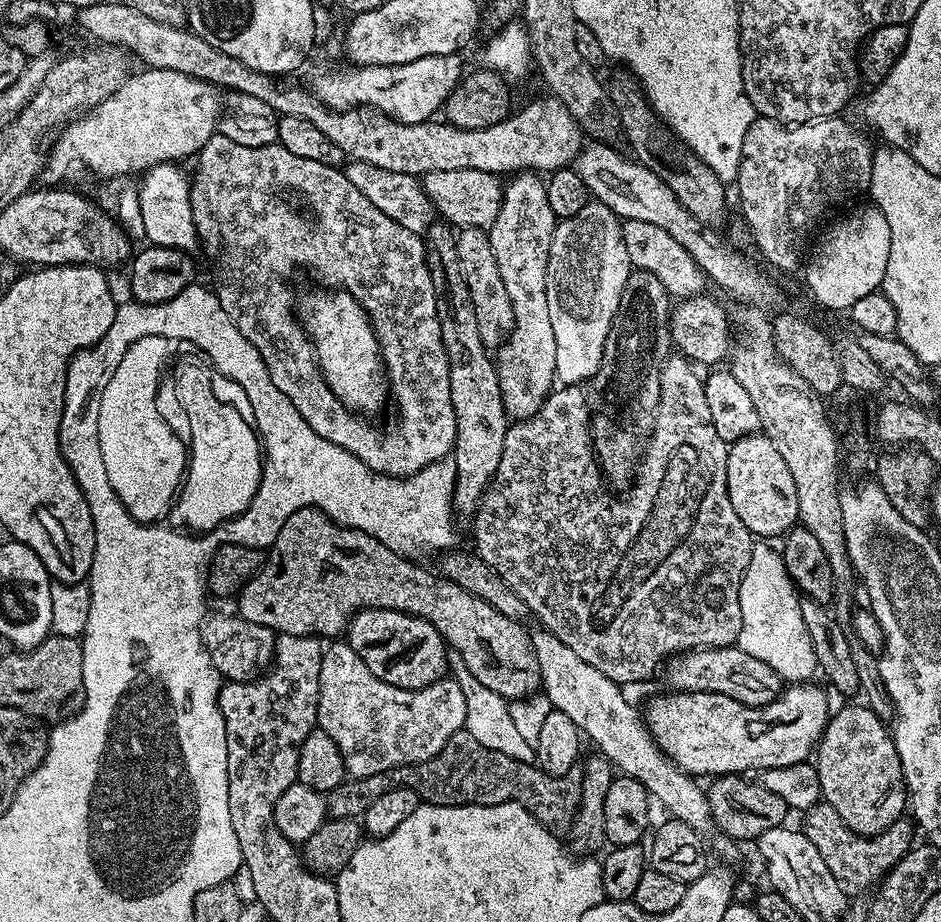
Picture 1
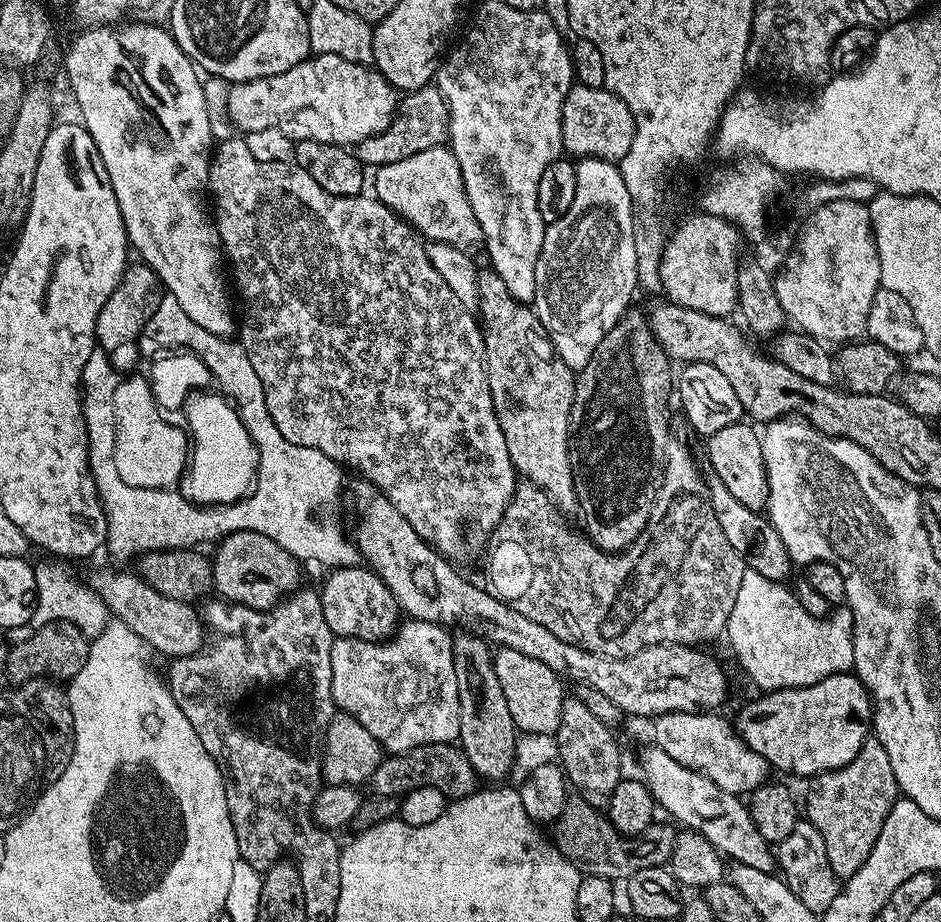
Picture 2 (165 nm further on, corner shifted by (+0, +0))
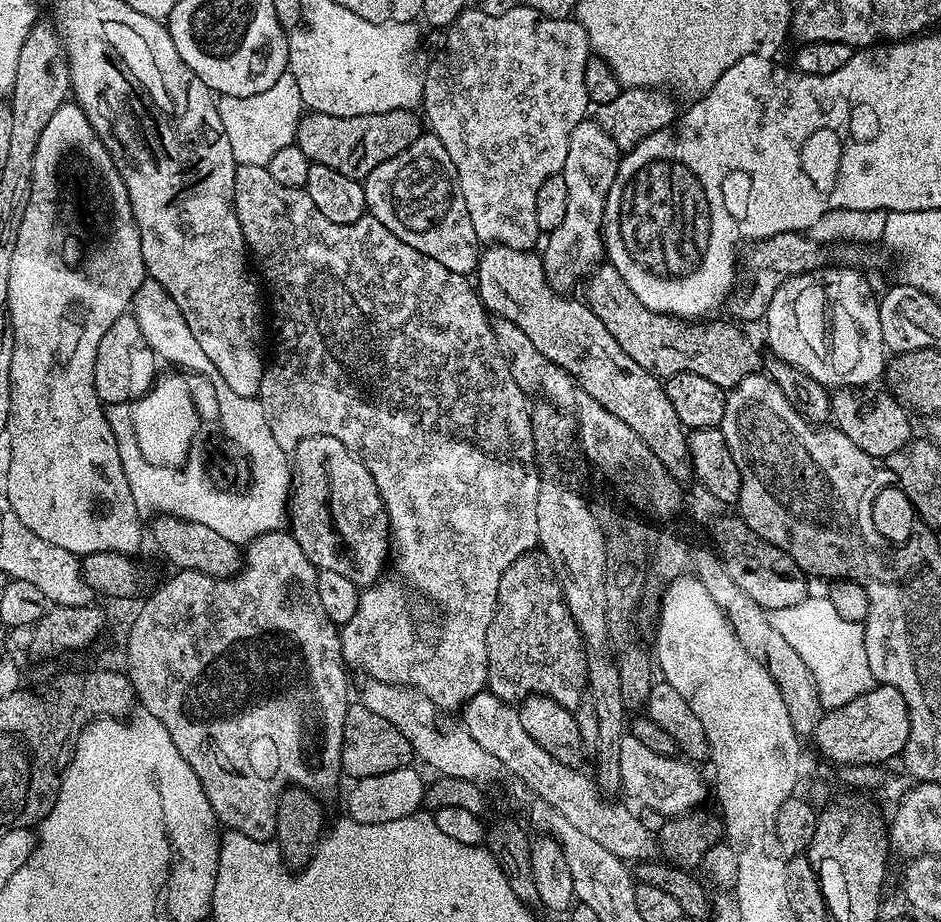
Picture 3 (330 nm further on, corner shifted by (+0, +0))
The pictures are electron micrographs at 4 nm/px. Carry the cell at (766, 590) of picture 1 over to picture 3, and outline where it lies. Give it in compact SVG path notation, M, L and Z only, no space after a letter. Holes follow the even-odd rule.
M809 595L798 606L777 608L771 617L774 627L798 650L798 658L806 662L816 683L820 703L825 709L841 708L846 702L854 702L862 694L874 687L870 674L870 662L866 662L866 638L864 625L846 622L835 612L827 595Z

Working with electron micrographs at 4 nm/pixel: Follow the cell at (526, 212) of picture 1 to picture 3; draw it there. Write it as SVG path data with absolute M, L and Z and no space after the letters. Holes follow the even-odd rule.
M469 6L464 9L456 23L447 29L448 41L444 49L432 60L429 68L423 69L424 99L422 101L422 116L430 127L431 135L437 136L446 146L446 154L450 154L450 162L454 162L454 170L458 170L458 186L462 190L462 198L466 198L466 210L470 214L470 222L474 222L474 234L481 242L501 244L513 247L514 250L526 251L537 247L542 233L538 221L534 219L534 206L538 198L538 189L542 182L551 176L563 173L566 162L566 150L570 150L570 134L574 134L574 126L582 122L590 112L584 75L586 62L590 55L586 30L575 18L559 20L544 16L538 10L518 6L514 10L506 10L506 14L486 14L478 6Z

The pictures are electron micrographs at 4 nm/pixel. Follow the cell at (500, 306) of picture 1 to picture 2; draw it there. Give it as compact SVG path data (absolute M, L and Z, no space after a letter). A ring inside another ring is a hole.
M490 266L481 267L477 276L480 299L478 323L484 333L484 361L490 382L490 398L502 426L502 434L506 438L506 450L510 450L512 465L516 467L517 473L527 483L542 489L561 513L568 514L571 508L577 507L568 453L568 423L572 417L572 399L576 393L577 377L573 369L562 362L535 311L527 303L515 300L506 290L506 282L502 282L502 278L498 278L498 274Z

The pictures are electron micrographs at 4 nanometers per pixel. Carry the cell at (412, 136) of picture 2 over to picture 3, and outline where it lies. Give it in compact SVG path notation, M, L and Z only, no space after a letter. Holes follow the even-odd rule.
M410 108L361 116L331 116L308 110L297 124L295 144L313 164L330 166L330 170L338 170L338 174L346 174L346 178L362 182L368 177L370 170L402 154L402 150L412 145L421 134L421 117Z

